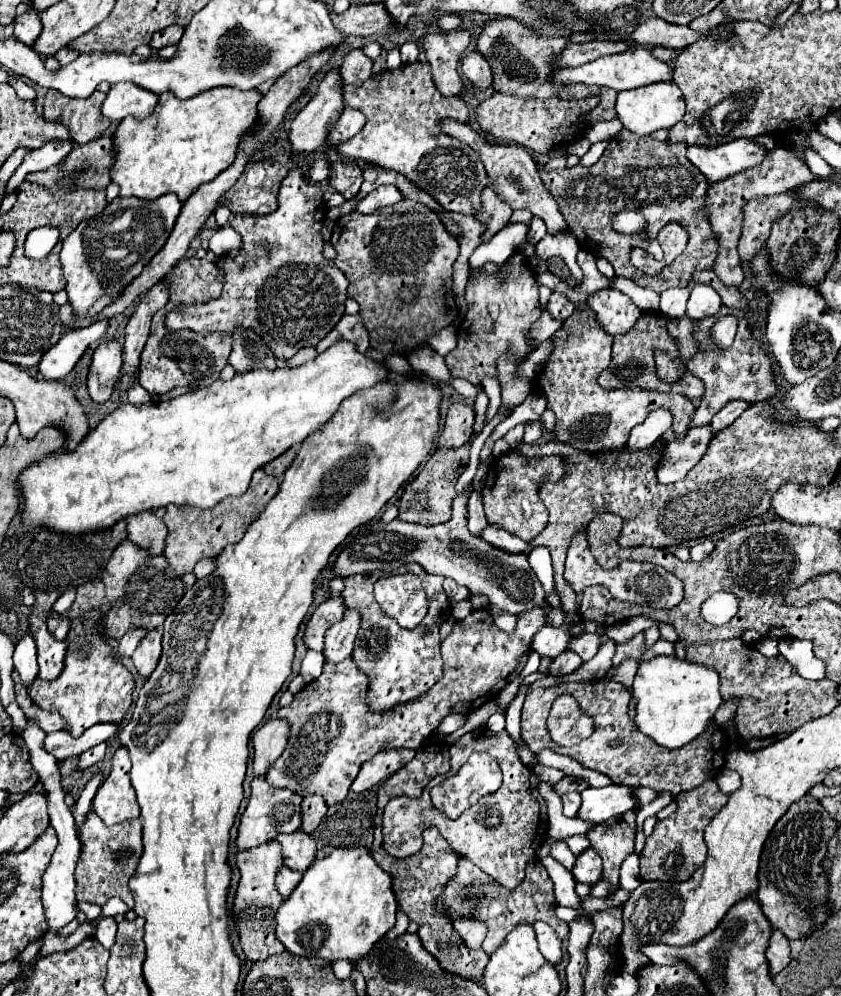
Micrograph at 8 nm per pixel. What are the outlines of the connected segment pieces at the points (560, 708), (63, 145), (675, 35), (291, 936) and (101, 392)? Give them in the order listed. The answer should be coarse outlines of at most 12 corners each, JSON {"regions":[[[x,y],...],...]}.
{"regions":[[[572,695],[550,709],[550,737],[574,745],[592,733]],[[48,141],[30,151],[6,185],[14,192],[28,173],[58,165],[72,141]],[[648,19],[632,41],[648,47],[686,49],[708,35],[662,19]],[[366,847],[314,861],[276,913],[294,955],[364,959],[394,927]],[[102,341],[88,373],[96,403],[112,397],[120,381],[122,347]]]}

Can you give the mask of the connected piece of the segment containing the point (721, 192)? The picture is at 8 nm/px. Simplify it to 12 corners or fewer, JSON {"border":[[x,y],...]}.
{"border":[[774,147],[762,165],[708,187],[720,243],[716,275],[744,281],[736,251],[742,207],[818,181],[792,149]]}

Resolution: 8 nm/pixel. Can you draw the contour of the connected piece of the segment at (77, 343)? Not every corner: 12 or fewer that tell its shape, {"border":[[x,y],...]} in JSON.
{"border":[[110,319],[68,331],[42,355],[38,375],[66,377],[94,341],[110,329]]}

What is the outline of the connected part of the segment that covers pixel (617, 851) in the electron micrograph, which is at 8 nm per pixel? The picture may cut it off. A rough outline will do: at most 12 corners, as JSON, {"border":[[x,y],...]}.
{"border":[[636,813],[612,817],[586,837],[602,857],[602,881],[618,891],[634,851]]}

